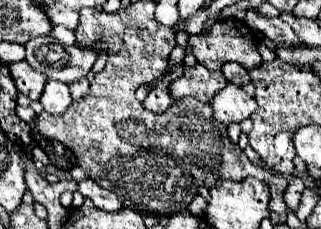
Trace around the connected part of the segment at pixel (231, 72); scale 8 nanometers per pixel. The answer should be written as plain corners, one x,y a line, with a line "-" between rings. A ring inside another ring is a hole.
224,63
222,71
224,71
226,79
230,79
230,83
234,83
234,85
242,87
242,85
246,85
250,81
248,79
248,71
238,63

